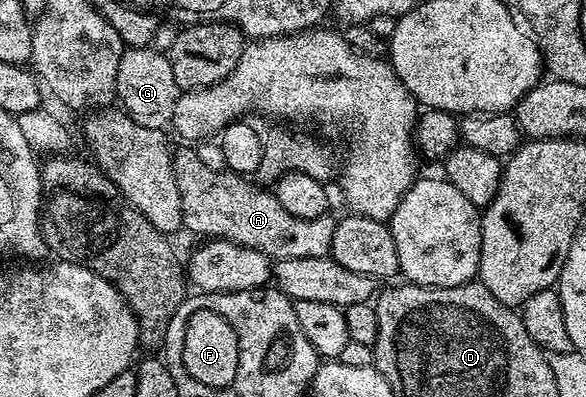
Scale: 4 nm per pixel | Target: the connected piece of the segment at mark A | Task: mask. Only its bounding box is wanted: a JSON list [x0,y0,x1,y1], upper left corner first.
[174,147,335,261]

